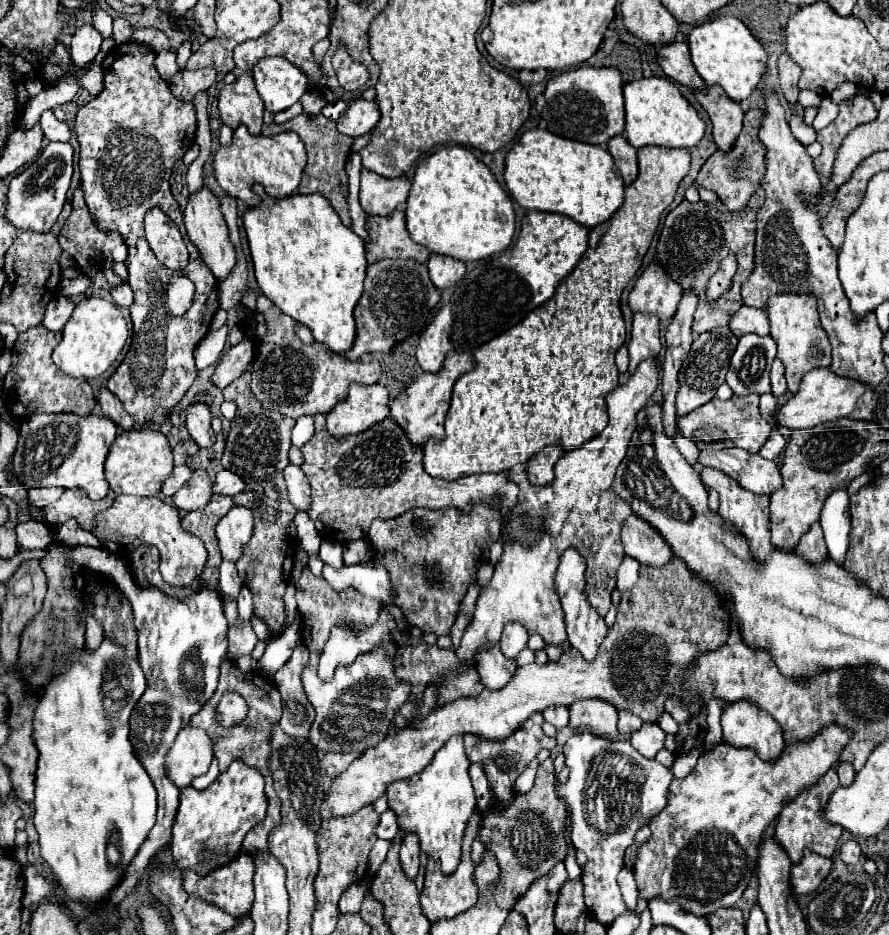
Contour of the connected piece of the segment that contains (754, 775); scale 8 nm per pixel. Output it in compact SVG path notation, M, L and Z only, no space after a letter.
M831 723L819 731L819 735L799 741L787 743L781 751L779 759L763 761L751 747L737 749L729 743L719 743L711 751L705 751L693 773L683 779L673 779L669 787L669 803L661 815L657 815L649 827L655 833L651 841L641 845L637 863L633 867L635 881L639 885L639 897L649 901L651 897L663 897L677 901L685 911L693 915L707 915L723 907L733 907L757 865L757 845L763 837L767 825L779 815L785 801L795 799L805 787L811 787L825 771L829 771L835 763L839 763L839 753L849 743L851 731L843 729L837 723Z

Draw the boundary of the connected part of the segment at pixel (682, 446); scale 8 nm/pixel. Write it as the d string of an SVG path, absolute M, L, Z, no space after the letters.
M677 435L675 437L675 445L681 451L681 455L685 457L685 461L689 461L689 465L695 467L697 465L697 459L699 459L699 449L695 447L695 443L689 441L689 439L685 439L683 435Z

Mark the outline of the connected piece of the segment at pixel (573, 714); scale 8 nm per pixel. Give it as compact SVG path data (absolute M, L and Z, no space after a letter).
M581 699L569 705L569 727L587 727L603 737L617 735L617 709L603 699Z

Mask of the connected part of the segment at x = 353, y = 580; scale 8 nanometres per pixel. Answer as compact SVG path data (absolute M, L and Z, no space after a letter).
M367 561L343 569L333 569L329 565L323 567L323 579L335 587L337 591L347 589L349 585L361 591L367 597L377 599L383 605L391 605L395 599L395 591L389 581L389 571L377 563L377 561Z

